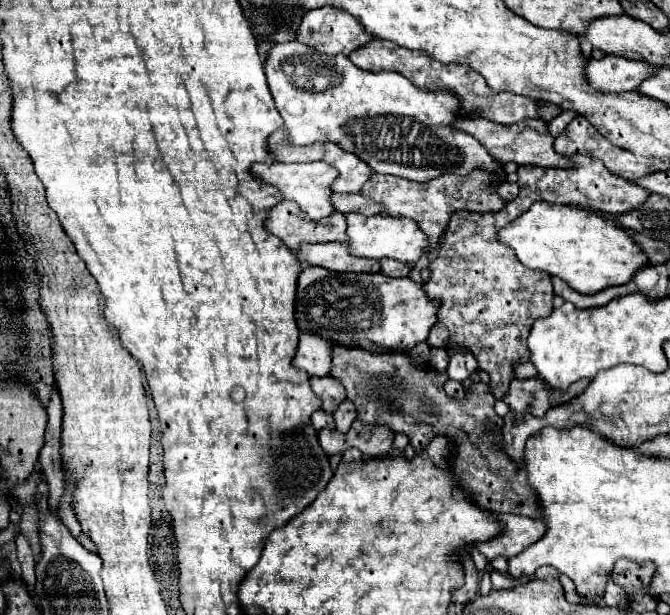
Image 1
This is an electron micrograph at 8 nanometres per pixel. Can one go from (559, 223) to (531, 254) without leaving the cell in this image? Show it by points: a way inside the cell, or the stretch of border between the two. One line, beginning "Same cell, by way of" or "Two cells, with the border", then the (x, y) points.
Same cell, by way of (543, 236)

